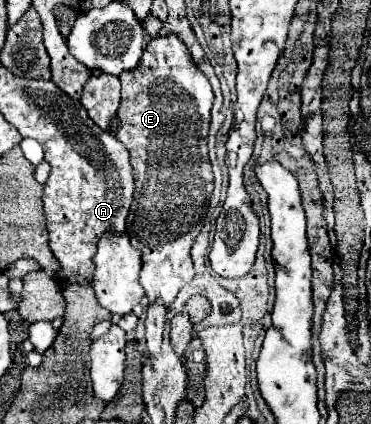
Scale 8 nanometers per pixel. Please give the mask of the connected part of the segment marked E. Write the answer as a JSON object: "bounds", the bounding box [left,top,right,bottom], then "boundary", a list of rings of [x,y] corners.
{"bounds":[115,34,213,306],"boundary":[[[167,34],[167,36],[157,36],[151,38],[145,46],[145,54],[141,56],[141,62],[133,68],[133,70],[125,70],[119,76],[123,90],[121,90],[121,106],[117,110],[117,118],[121,120],[121,128],[115,132],[117,140],[125,144],[125,148],[129,150],[131,156],[131,166],[133,166],[133,176],[135,176],[135,194],[133,194],[133,204],[131,204],[131,212],[129,212],[129,222],[127,222],[127,234],[131,236],[133,248],[141,250],[141,274],[139,274],[139,282],[145,290],[145,296],[149,298],[149,302],[155,302],[157,298],[165,300],[165,306],[169,306],[177,292],[183,288],[183,284],[191,282],[195,278],[195,270],[193,270],[193,260],[191,260],[191,246],[197,238],[197,234],[203,228],[203,220],[207,214],[207,202],[209,196],[213,194],[213,172],[211,172],[211,162],[207,156],[207,132],[209,132],[209,122],[211,122],[211,106],[213,106],[213,92],[211,92],[211,84],[205,78],[205,74],[197,68],[197,64],[191,60],[189,50],[185,48],[185,44],[179,40],[177,34]]]}

